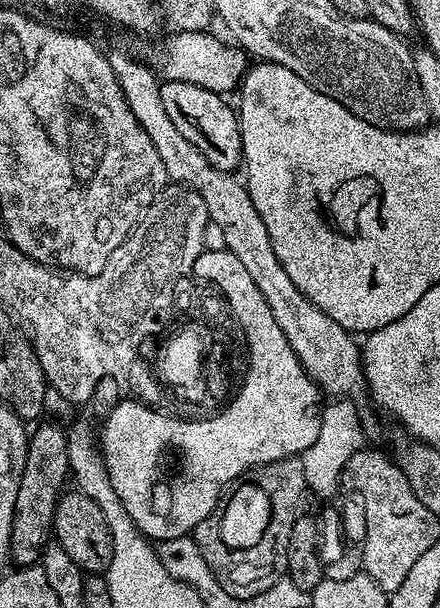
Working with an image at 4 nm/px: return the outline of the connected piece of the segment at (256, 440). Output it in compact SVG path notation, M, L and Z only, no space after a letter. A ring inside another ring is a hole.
M226 250L224 266L226 266L226 270L224 270L226 274L224 276L228 276L228 280L236 280L236 296L232 296L231 300L242 300L246 296L240 290L252 290L252 294L256 298L252 324L248 324L246 316L244 316L244 319L241 319L242 322L245 322L248 339L251 341L252 374L248 374L248 387L244 389L244 394L240 394L240 398L236 398L236 406L232 406L232 410L228 410L228 414L224 414L224 418L216 418L216 422L200 422L198 426L188 426L187 424L173 424L171 419L151 414L150 411L142 408L142 404L120 400L117 401L117 406L109 412L100 438L98 434L98 446L102 451L104 466L108 469L110 484L114 484L114 492L118 492L118 500L122 500L126 512L130 512L130 520L134 520L134 524L143 532L144 537L149 540L155 540L157 543L165 542L171 538L183 539L185 537L184 534L190 533L192 529L193 533L197 528L203 526L204 521L217 513L225 491L231 487L233 482L247 474L249 470L265 466L268 462L277 462L283 458L295 458L303 455L304 450L310 448L310 444L314 444L314 440L318 440L318 428L320 427L320 416L322 413L322 401L320 402L322 391L320 387L312 381L312 378L302 368L302 364L298 360L298 356L294 356L290 344L286 344L286 336L282 336L282 328L278 328L278 323L274 321L274 315L270 312L270 304L266 304L266 299L262 297L262 292L258 292L258 288L254 285L254 280L246 273L246 267L239 262L238 256L234 256L234 252Z

